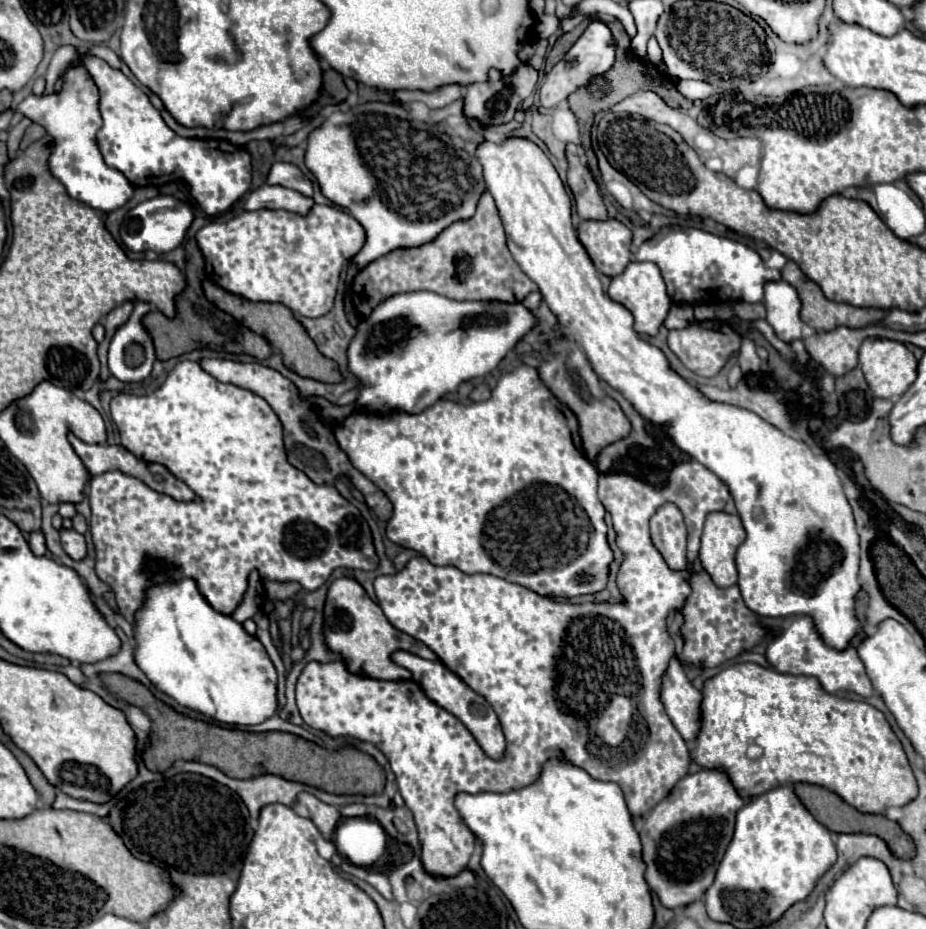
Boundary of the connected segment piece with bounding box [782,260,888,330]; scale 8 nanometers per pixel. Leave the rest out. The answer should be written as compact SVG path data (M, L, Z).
M788 262L782 270L782 278L792 284L798 294L800 294L800 300L802 300L802 320L814 328L814 330L834 330L838 326L848 326L848 328L862 328L862 326L868 326L868 324L878 324L882 322L886 316L888 316L888 310L878 310L878 308L856 308L856 306L850 306L850 304L838 304L838 302L832 302L828 300L820 286L816 282L812 282L810 278L806 278L802 274L802 270L798 268L796 262Z

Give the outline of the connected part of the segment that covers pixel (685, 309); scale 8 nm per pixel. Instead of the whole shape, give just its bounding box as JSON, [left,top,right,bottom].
[664,304,694,330]

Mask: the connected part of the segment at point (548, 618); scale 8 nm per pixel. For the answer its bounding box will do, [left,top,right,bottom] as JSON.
[296,460,730,876]

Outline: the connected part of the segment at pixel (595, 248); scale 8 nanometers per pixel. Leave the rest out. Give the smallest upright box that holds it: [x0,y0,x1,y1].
[578,220,632,278]

